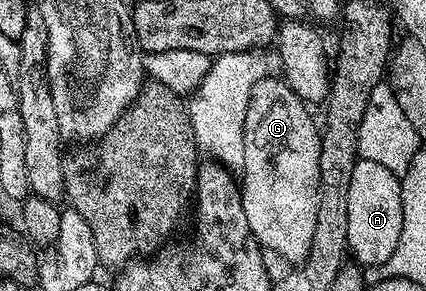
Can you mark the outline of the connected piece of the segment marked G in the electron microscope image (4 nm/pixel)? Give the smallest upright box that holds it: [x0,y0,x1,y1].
[239,77,322,265]

